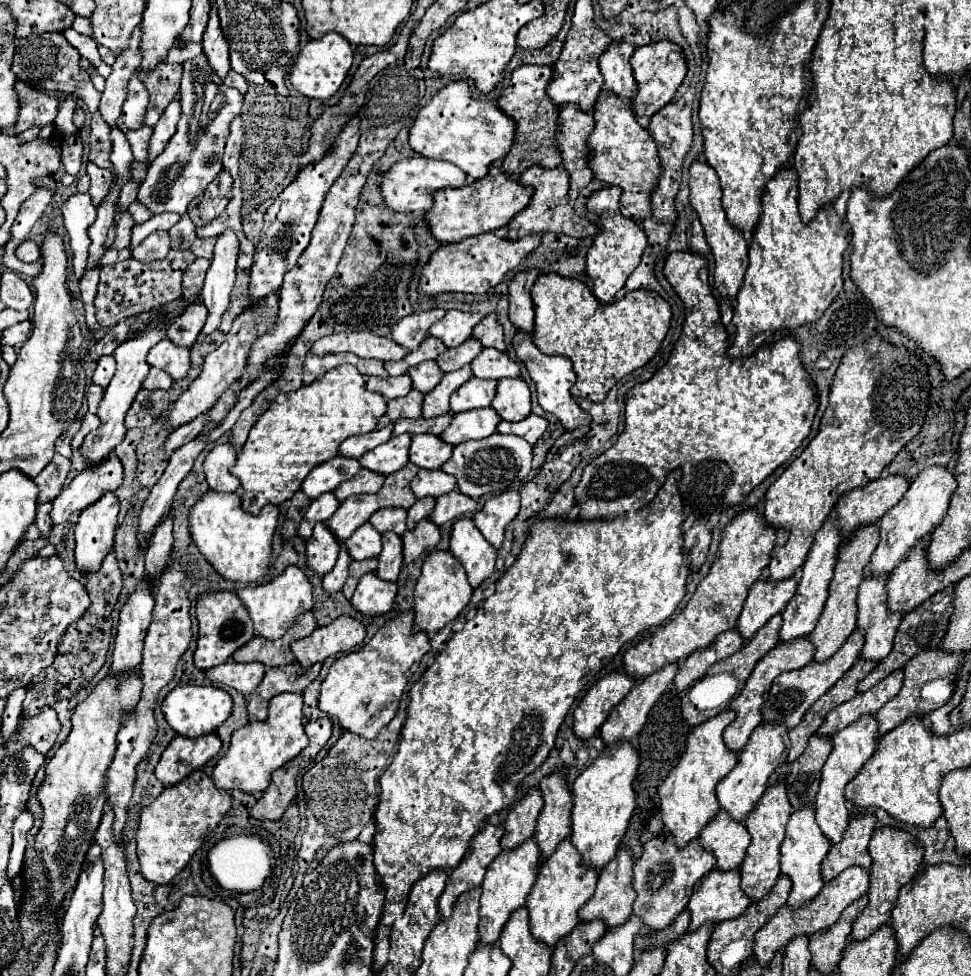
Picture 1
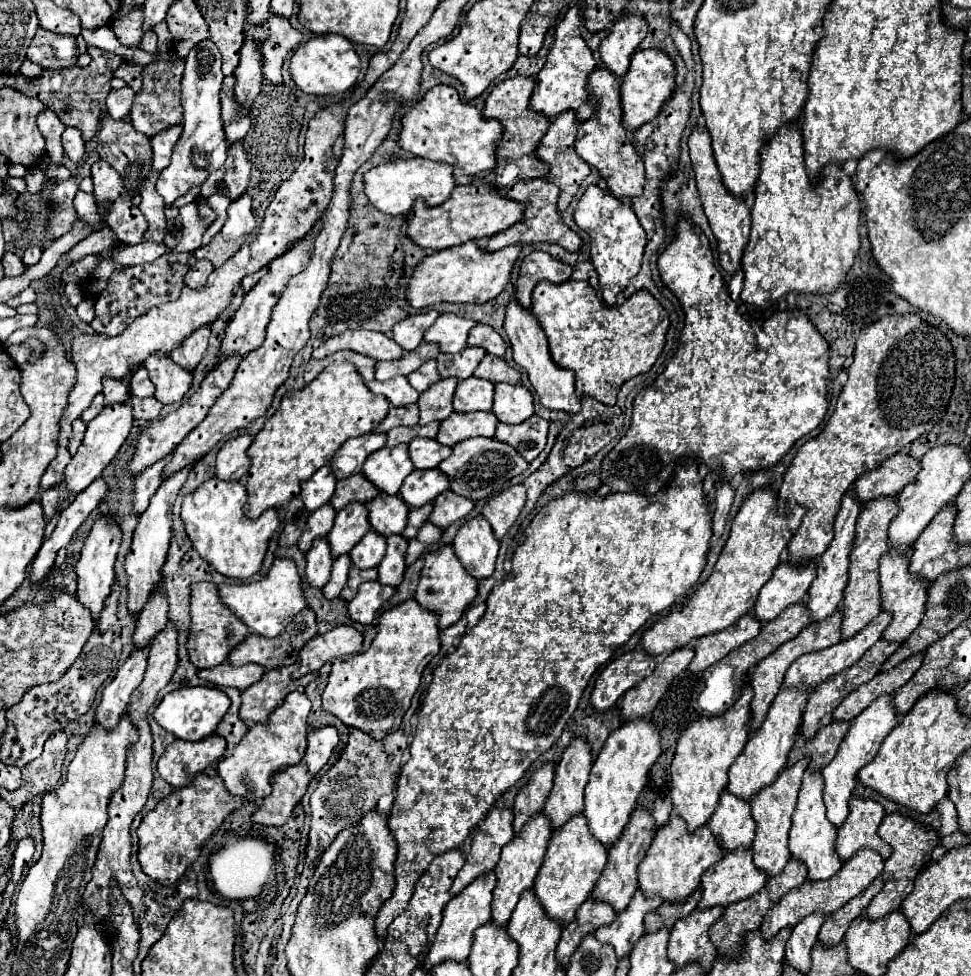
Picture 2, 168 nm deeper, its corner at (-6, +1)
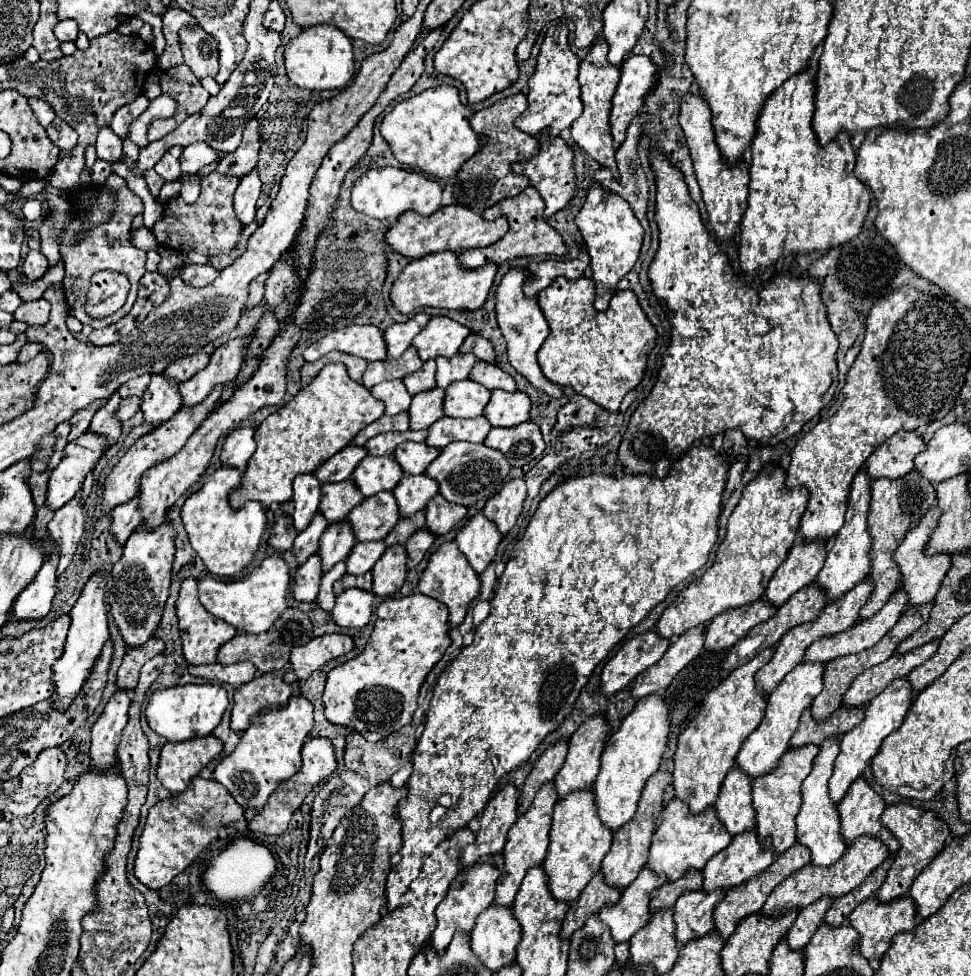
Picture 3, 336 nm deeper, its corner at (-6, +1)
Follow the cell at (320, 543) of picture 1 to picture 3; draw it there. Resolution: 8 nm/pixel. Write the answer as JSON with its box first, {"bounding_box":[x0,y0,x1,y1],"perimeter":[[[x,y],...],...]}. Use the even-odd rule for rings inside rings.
{"bounding_box":[293,553,323,601],"perimeter":[[[313,553],[297,571],[295,585],[293,585],[293,597],[297,601],[315,601],[319,593],[321,577],[323,577],[321,559],[317,553]]]}

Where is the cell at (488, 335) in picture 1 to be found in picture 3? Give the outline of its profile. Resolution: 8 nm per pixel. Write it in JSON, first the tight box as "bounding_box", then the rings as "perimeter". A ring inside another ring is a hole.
{"bounding_box":[459,333,495,363],"perimeter":[[[471,333],[467,337],[467,341],[461,345],[459,353],[475,353],[477,359],[481,361],[487,361],[487,363],[493,363],[495,361],[495,347],[489,339],[477,335],[477,333]]]}

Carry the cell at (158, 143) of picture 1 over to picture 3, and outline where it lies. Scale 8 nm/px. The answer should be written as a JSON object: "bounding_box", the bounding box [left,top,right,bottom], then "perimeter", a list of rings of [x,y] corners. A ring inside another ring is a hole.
{"bounding_box":[155,145,181,181],"perimeter":[[[175,145],[171,147],[155,165],[155,171],[165,179],[165,181],[175,181],[179,177],[179,155],[181,155],[181,147]]]}

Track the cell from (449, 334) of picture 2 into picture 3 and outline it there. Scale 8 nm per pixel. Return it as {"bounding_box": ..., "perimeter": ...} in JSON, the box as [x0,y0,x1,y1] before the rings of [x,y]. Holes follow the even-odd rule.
{"bounding_box":[413,317,471,361],"perimeter":[[[433,317],[427,327],[415,337],[413,347],[419,349],[419,357],[423,361],[433,359],[433,357],[453,357],[457,355],[459,347],[463,345],[463,341],[467,339],[471,331],[449,319],[449,317]]]}

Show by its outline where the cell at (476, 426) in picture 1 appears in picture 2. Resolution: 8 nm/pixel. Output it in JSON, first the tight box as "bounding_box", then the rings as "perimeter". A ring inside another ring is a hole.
{"bounding_box":[437,411,497,447],"perimeter":[[[475,411],[475,413],[451,413],[445,421],[441,421],[437,441],[453,447],[455,443],[471,437],[493,437],[497,427],[497,417],[491,411]]]}

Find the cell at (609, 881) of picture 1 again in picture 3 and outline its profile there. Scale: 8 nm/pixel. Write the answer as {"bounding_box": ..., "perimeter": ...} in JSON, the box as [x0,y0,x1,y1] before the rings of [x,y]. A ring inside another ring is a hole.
{"bounding_box":[601,771,673,891],"perimeter":[[[657,771],[657,773],[647,781],[647,785],[645,785],[645,789],[643,789],[643,795],[641,795],[641,799],[639,799],[635,817],[633,817],[627,825],[623,825],[623,829],[619,829],[619,831],[613,833],[613,845],[611,845],[609,853],[605,855],[605,859],[603,859],[603,863],[601,863],[601,873],[603,873],[607,885],[623,891],[627,885],[631,885],[631,883],[637,879],[639,871],[643,869],[643,865],[645,865],[645,861],[647,861],[651,837],[653,837],[653,833],[655,833],[655,819],[657,819],[659,809],[661,809],[661,805],[663,805],[663,791],[665,791],[665,787],[667,787],[671,781],[673,781],[673,777],[671,777],[669,773]]]}

